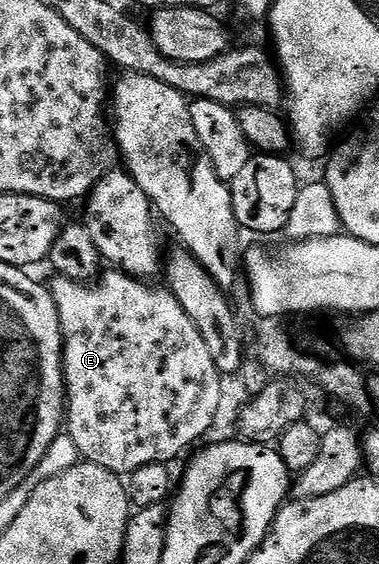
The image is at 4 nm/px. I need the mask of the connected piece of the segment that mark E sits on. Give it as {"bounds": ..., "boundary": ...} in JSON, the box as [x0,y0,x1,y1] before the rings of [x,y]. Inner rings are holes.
{"bounds":[49,269,220,477],"boundary":[[[107,269],[99,278],[88,283],[74,283],[72,279],[62,277],[52,278],[49,290],[53,301],[57,305],[57,313],[61,321],[61,333],[63,334],[63,380],[67,386],[67,410],[65,412],[65,434],[73,437],[73,443],[77,445],[80,456],[86,462],[93,465],[101,465],[101,469],[109,469],[117,476],[129,477],[141,465],[153,465],[154,463],[174,464],[174,459],[182,451],[190,452],[195,442],[206,431],[210,432],[214,425],[217,405],[220,404],[220,374],[217,365],[213,365],[213,356],[209,354],[209,348],[205,346],[205,337],[197,333],[197,325],[189,321],[189,313],[181,309],[177,297],[173,297],[166,286],[151,287],[150,282],[136,279],[133,275],[126,275],[118,269]]]}

